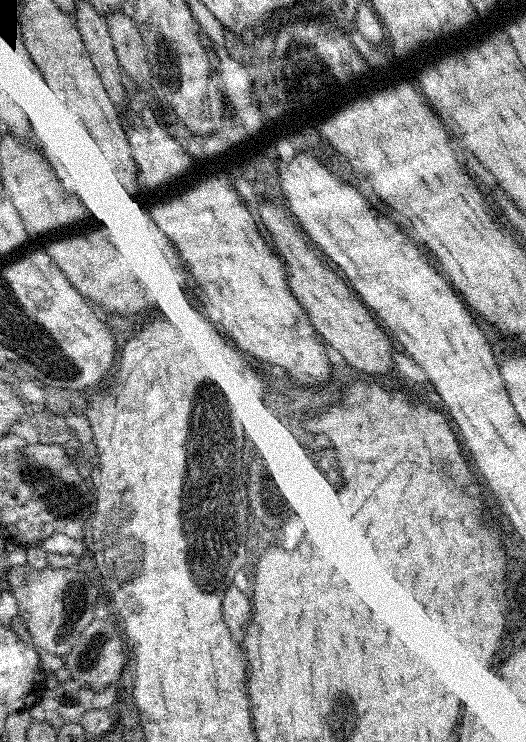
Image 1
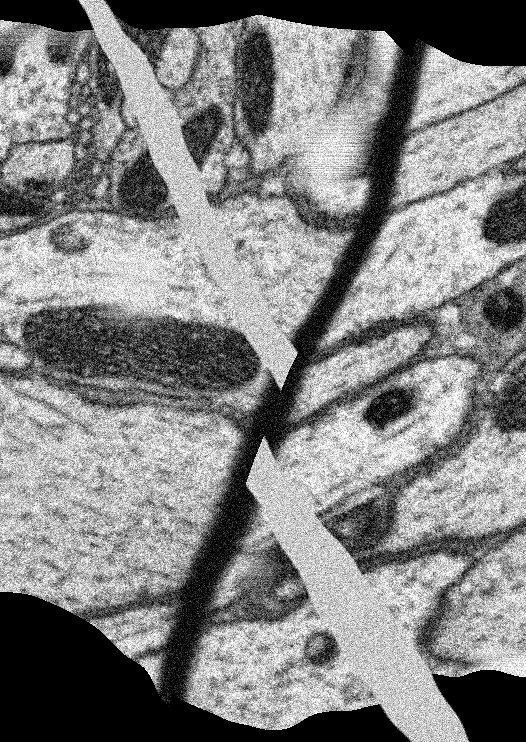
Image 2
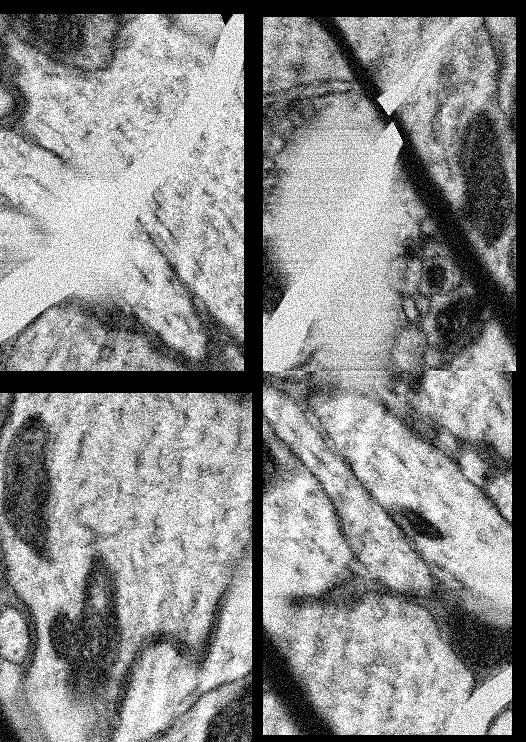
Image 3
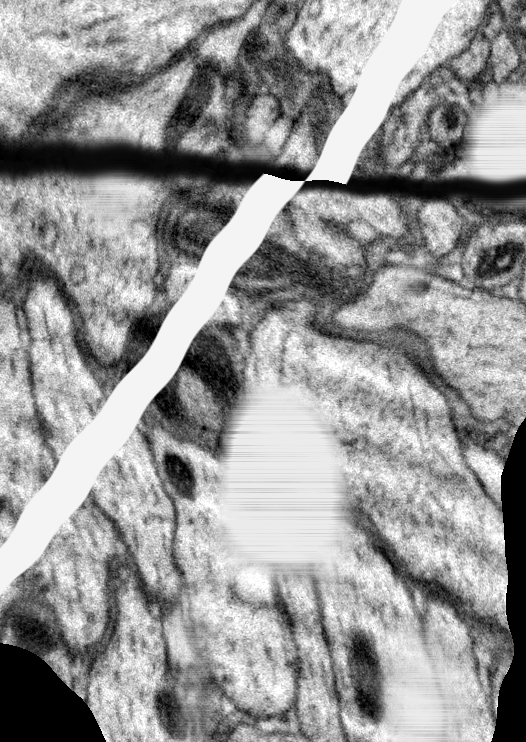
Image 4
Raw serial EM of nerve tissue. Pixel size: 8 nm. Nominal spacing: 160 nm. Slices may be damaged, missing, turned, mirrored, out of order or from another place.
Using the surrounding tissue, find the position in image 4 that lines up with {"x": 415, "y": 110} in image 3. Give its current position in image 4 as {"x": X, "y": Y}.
{"x": 371, "y": 260}

